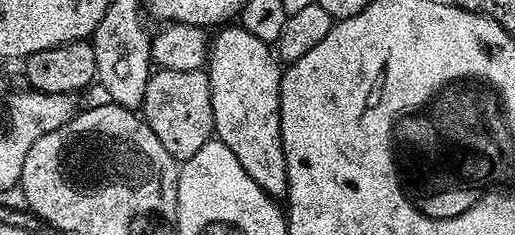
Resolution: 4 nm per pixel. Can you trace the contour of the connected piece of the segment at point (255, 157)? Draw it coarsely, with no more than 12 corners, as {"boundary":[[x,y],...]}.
{"boundary":[[230,24],[208,51],[214,134],[285,199],[271,43]]}

